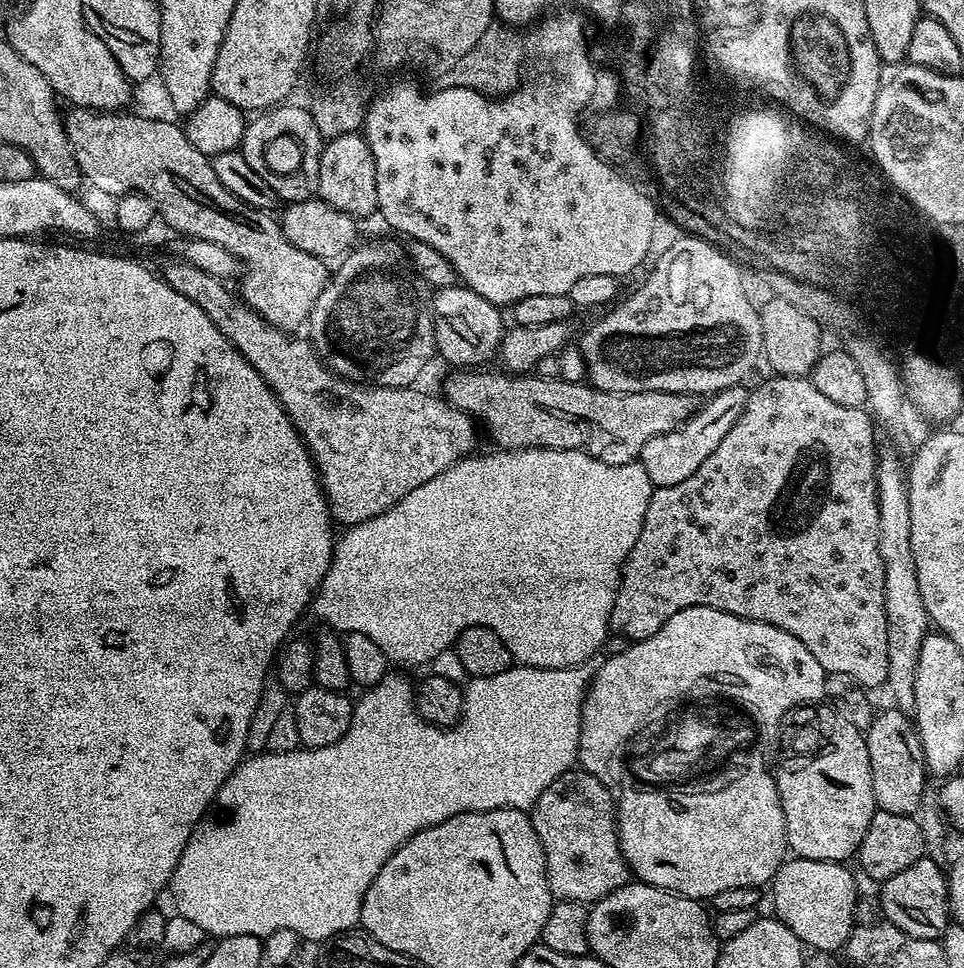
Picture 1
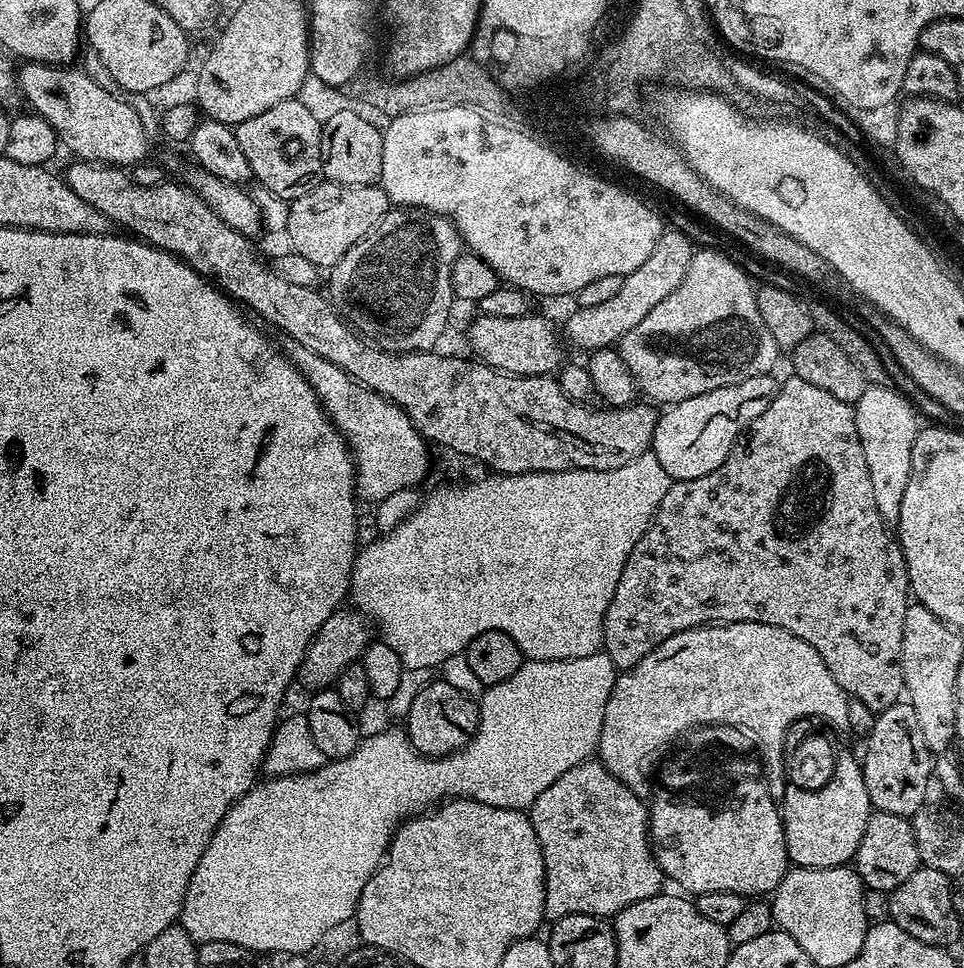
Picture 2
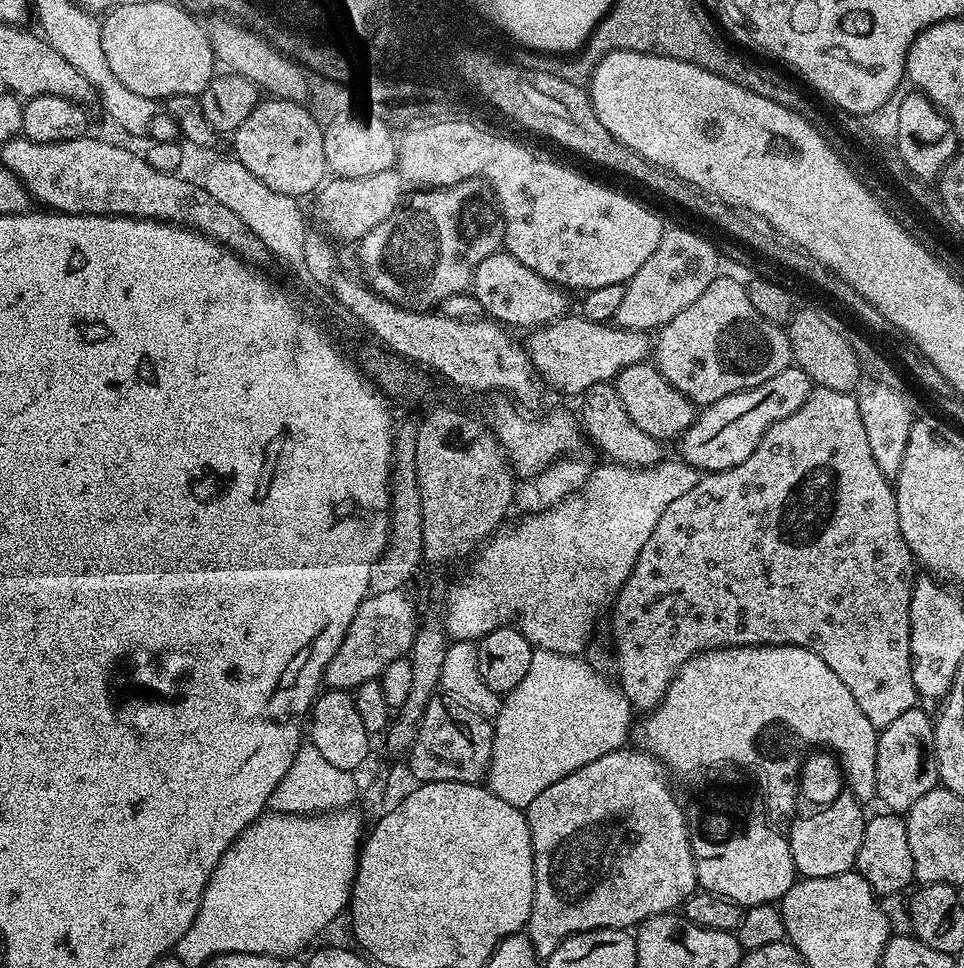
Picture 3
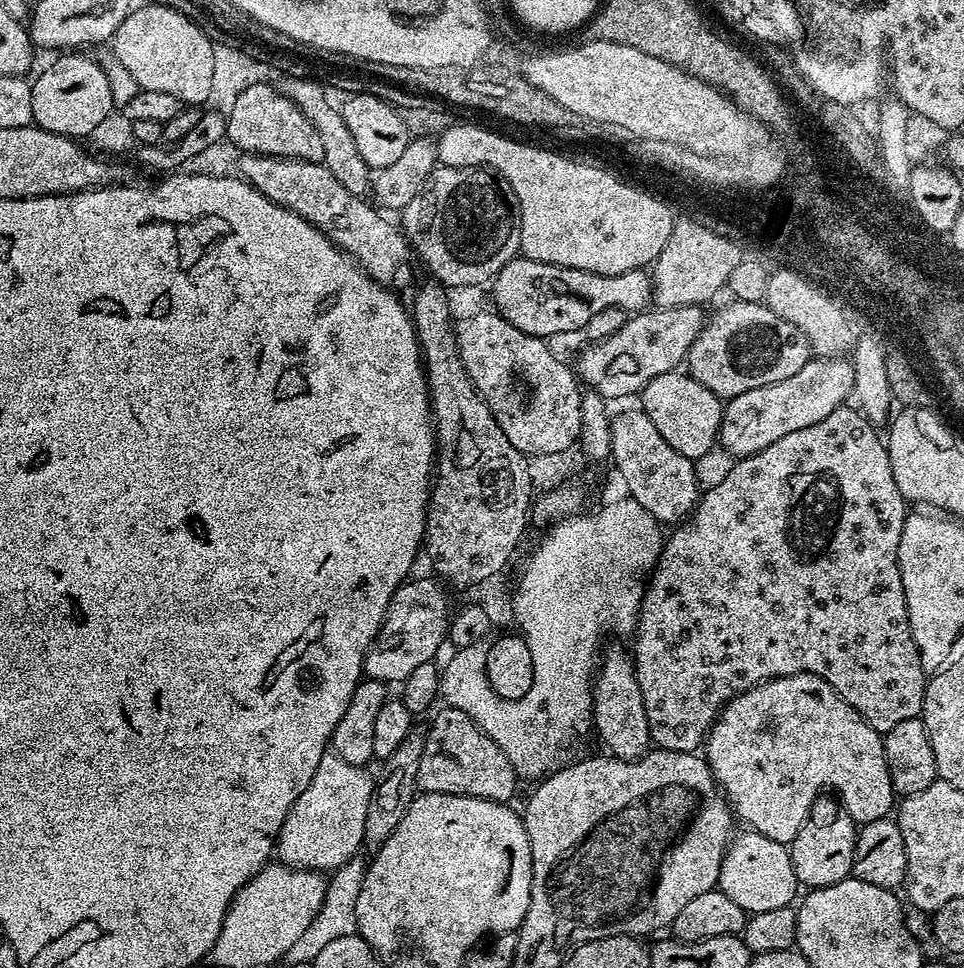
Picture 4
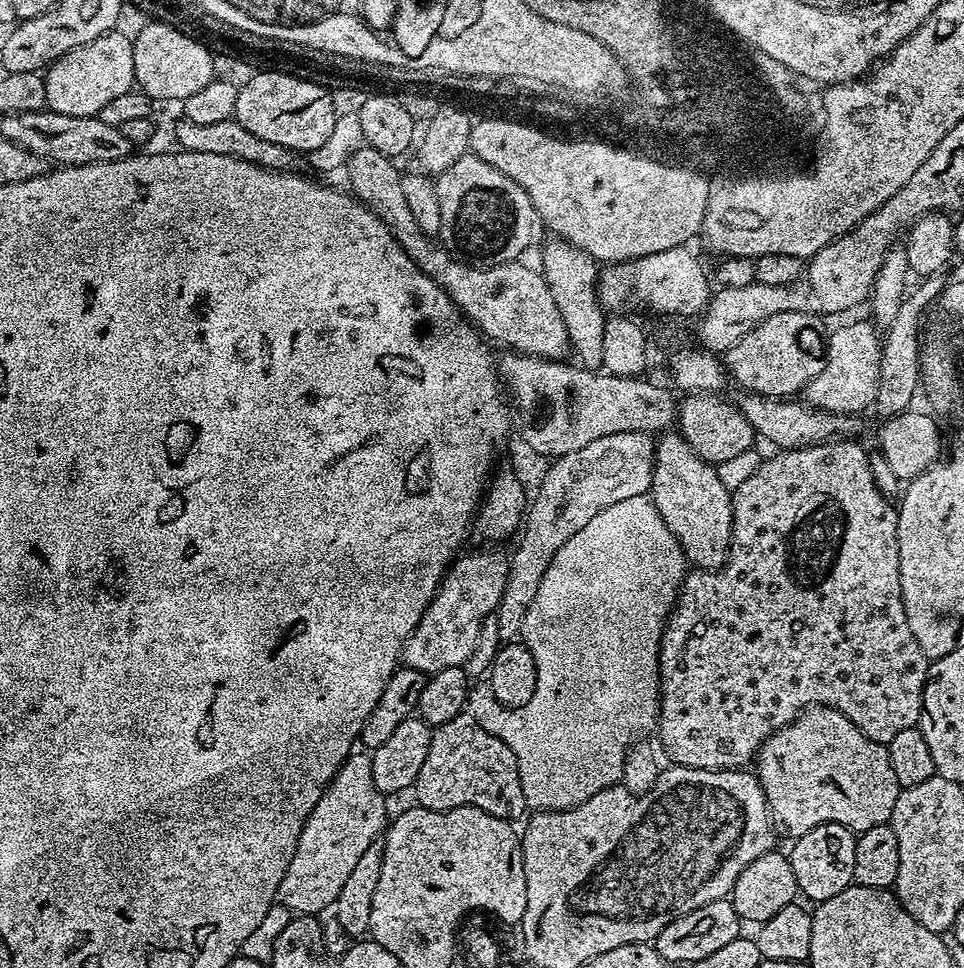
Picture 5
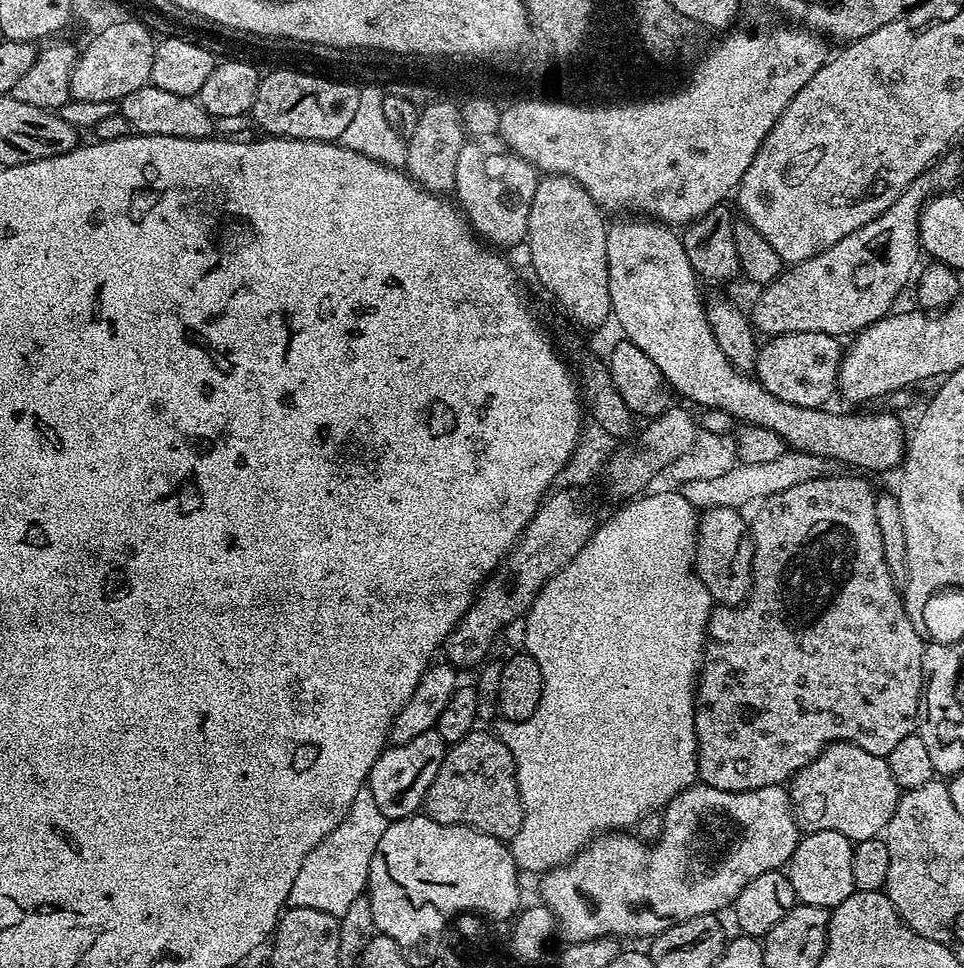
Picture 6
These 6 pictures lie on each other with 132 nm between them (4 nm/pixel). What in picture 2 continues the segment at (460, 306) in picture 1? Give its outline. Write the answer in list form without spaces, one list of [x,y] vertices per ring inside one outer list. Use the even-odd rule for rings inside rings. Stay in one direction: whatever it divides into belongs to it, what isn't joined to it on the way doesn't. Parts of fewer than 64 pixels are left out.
[[[529,314],[522,318],[494,318],[477,315],[475,319],[476,321],[468,328],[468,336],[472,339],[473,353],[471,352],[471,355],[479,363],[488,364],[500,372],[508,372],[511,376],[546,376],[555,373],[565,363],[565,345],[562,343],[561,333],[557,325],[555,328],[544,316]]]

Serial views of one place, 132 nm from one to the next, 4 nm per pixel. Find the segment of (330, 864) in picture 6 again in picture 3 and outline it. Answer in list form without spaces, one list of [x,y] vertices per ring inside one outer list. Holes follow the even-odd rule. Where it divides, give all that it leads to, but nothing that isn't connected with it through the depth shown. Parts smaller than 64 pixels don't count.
[[[310,742],[301,743],[298,754],[294,754],[294,762],[290,770],[286,770],[286,778],[278,782],[274,794],[270,794],[268,808],[274,812],[285,812],[295,816],[314,816],[322,812],[343,810],[353,803],[358,796],[357,777],[346,770],[338,770],[318,751],[318,746]]]

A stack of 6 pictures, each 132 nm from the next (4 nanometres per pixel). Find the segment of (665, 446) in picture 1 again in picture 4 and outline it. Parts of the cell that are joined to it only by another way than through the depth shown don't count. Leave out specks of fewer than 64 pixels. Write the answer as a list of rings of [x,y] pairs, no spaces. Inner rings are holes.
[[[810,358],[798,374],[786,378],[782,382],[774,382],[770,386],[758,386],[754,390],[746,390],[746,394],[731,397],[723,405],[718,444],[734,458],[749,456],[758,450],[766,450],[770,442],[778,442],[778,438],[786,438],[786,434],[794,434],[794,430],[803,430],[806,426],[814,426],[814,422],[822,422],[822,418],[834,414],[834,410],[845,407],[846,398],[853,395],[855,386],[854,366],[848,358]]]

